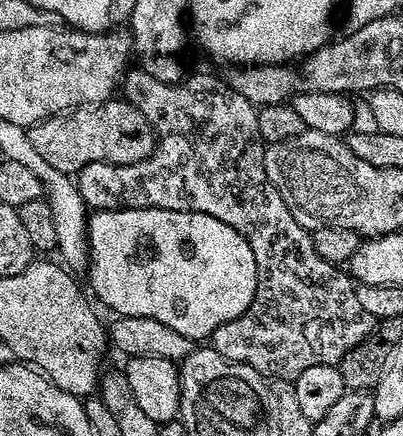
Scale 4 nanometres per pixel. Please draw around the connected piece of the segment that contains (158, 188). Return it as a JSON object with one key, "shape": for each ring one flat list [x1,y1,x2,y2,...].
{"shape":[[138,67,132,69,132,73,127,73,123,77,122,96,130,105,137,107,141,111,141,115,145,115,145,119,149,119,149,123,155,128,157,144,149,156,137,163,129,163,128,165,89,163,86,165,77,174,79,194,83,196,83,201,95,211,101,209,168,209,169,211,185,211,186,213,204,213,205,215,213,215,213,219,221,219,221,223,233,227,233,231,241,233,249,243,257,263,259,282,257,283,257,291,253,295,253,303,249,303,247,312,242,313,241,316,229,323,221,323,217,327,217,331,213,331,210,335,210,348,216,349,221,355,225,355,225,359,242,361,243,364,253,367,265,378,278,378,281,381,294,382,295,377,301,375,301,371,305,371,305,367,338,365,339,360,346,353,353,351,353,347,357,347,364,339,374,334,377,322,373,315,369,315,369,311,362,309,361,303,357,299,356,282,340,266,334,265,331,261,321,259,321,255,317,255,312,234,304,229,301,223,297,223,297,219,293,219,285,199,281,199,277,187,273,187,263,162,265,142,263,136,259,134,259,128,257,127,256,106,251,105,249,99,245,99,245,95,237,95,237,91,233,91,222,76,214,77,211,73,195,73,192,77,190,74,186,79,170,85,169,83,161,83,157,79,153,79,153,75,149,75,143,69]]}

